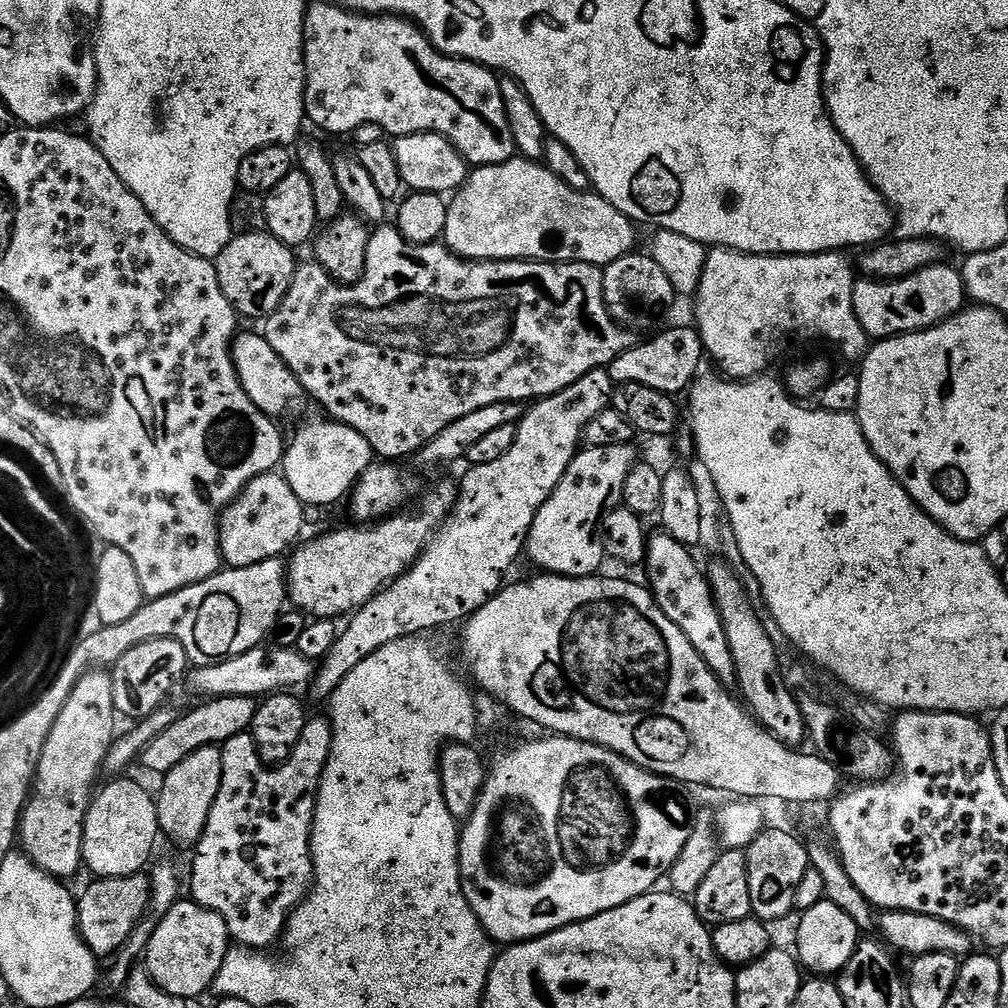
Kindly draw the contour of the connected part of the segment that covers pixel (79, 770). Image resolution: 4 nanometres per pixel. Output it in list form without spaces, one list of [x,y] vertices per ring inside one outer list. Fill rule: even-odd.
[[[85,671],[84,675],[76,681],[76,684],[70,690],[70,694],[46,738],[40,760],[36,763],[35,795],[25,803],[18,825],[21,844],[19,844],[19,847],[24,855],[29,856],[43,872],[49,872],[51,876],[65,878],[64,876],[72,876],[76,871],[81,871],[84,859],[82,854],[83,823],[90,803],[88,787],[91,786],[92,779],[95,778],[96,774],[99,771],[101,772],[104,759],[108,756],[108,749],[114,743],[112,731],[116,728],[116,720],[118,721],[118,713],[114,706],[111,671]]]

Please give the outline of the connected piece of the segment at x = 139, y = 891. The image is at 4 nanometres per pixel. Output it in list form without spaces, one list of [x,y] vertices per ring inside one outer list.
[[[147,875],[119,876],[113,880],[96,878],[76,900],[76,922],[84,945],[97,958],[119,953],[136,925],[145,919],[150,908],[152,881]]]

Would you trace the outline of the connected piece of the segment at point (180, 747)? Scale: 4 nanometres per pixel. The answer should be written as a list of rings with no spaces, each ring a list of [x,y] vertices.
[[[218,696],[200,703],[204,704],[198,705],[193,712],[185,711],[181,714],[178,722],[174,722],[174,726],[164,730],[148,748],[146,761],[148,760],[148,766],[152,771],[157,774],[168,772],[198,749],[221,745],[230,737],[251,729],[257,705],[253,697]]]

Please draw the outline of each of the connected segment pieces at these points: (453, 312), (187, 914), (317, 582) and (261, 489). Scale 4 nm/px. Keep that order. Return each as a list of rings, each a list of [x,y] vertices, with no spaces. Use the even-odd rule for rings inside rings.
[[[395,226],[388,228],[380,228],[371,233],[366,246],[366,258],[364,262],[364,277],[357,284],[345,286],[337,284],[331,276],[328,275],[325,268],[321,268],[315,262],[309,264],[301,263],[297,267],[296,272],[292,275],[290,286],[286,290],[286,294],[282,298],[282,302],[276,307],[276,311],[263,321],[262,334],[266,338],[266,342],[270,342],[270,346],[274,346],[274,354],[278,354],[278,358],[282,358],[282,362],[286,362],[288,369],[294,374],[294,378],[298,378],[298,382],[304,387],[305,393],[309,397],[312,396],[325,408],[327,415],[335,420],[337,424],[345,424],[354,430],[358,430],[358,434],[362,434],[362,438],[366,438],[366,442],[370,442],[373,453],[381,461],[384,462],[400,462],[403,456],[415,457],[420,449],[426,446],[426,442],[430,442],[430,438],[434,438],[434,434],[438,434],[442,430],[446,430],[446,426],[450,426],[458,418],[466,418],[466,414],[474,414],[474,410],[482,410],[486,406],[494,406],[495,404],[511,404],[513,402],[535,402],[543,400],[546,396],[553,396],[562,390],[566,390],[566,386],[574,386],[574,382],[578,382],[578,378],[582,378],[586,374],[590,374],[599,368],[607,369],[609,364],[614,362],[614,358],[618,358],[618,354],[622,354],[626,349],[631,348],[634,343],[634,336],[631,331],[625,330],[612,319],[608,313],[608,307],[604,301],[604,273],[599,267],[591,264],[581,264],[573,262],[570,264],[558,264],[555,262],[541,262],[539,260],[466,260],[463,256],[456,255],[451,248],[443,243],[434,244],[411,244],[406,242],[406,238],[402,238],[402,234]]]
[[[181,898],[177,900],[173,908],[167,909],[163,913],[164,917],[156,920],[156,929],[152,932],[152,937],[144,950],[142,963],[145,964],[147,975],[151,977],[153,983],[161,991],[170,995],[181,996],[190,999],[192,997],[200,998],[211,989],[214,978],[224,961],[224,955],[228,953],[230,947],[230,937],[226,922],[217,914],[211,912],[209,908],[203,908],[191,898]]]
[[[444,480],[433,492],[425,494],[424,501],[420,504],[420,516],[393,514],[387,519],[365,523],[363,526],[340,528],[337,532],[328,532],[325,536],[310,541],[309,544],[301,543],[291,553],[292,561],[289,559],[286,564],[286,588],[290,593],[291,607],[305,614],[312,616],[314,614],[318,616],[317,618],[337,618],[336,616],[344,618],[355,612],[357,608],[361,608],[369,598],[396,580],[420,557],[420,551],[432,539],[438,522],[443,521],[444,517],[452,511],[452,505],[456,503],[457,491],[455,483],[451,484],[450,481]]]
[[[273,470],[254,478],[220,514],[221,561],[227,567],[241,568],[283,557],[283,552],[287,553],[301,539],[300,531],[305,531],[304,507],[294,490],[290,490],[287,478],[279,471]]]

